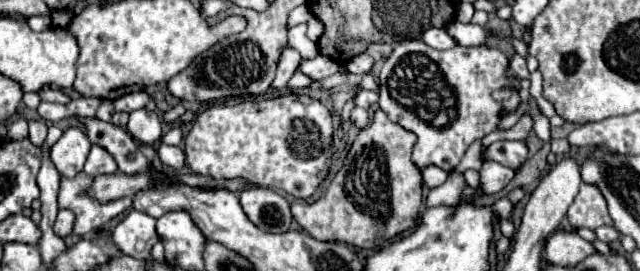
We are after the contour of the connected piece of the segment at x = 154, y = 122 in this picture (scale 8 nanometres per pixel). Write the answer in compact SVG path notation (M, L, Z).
M136 109L136 111L130 113L128 133L130 133L134 139L138 139L140 143L152 145L152 143L154 143L156 139L160 139L160 135L162 135L160 117L156 115L156 111Z

